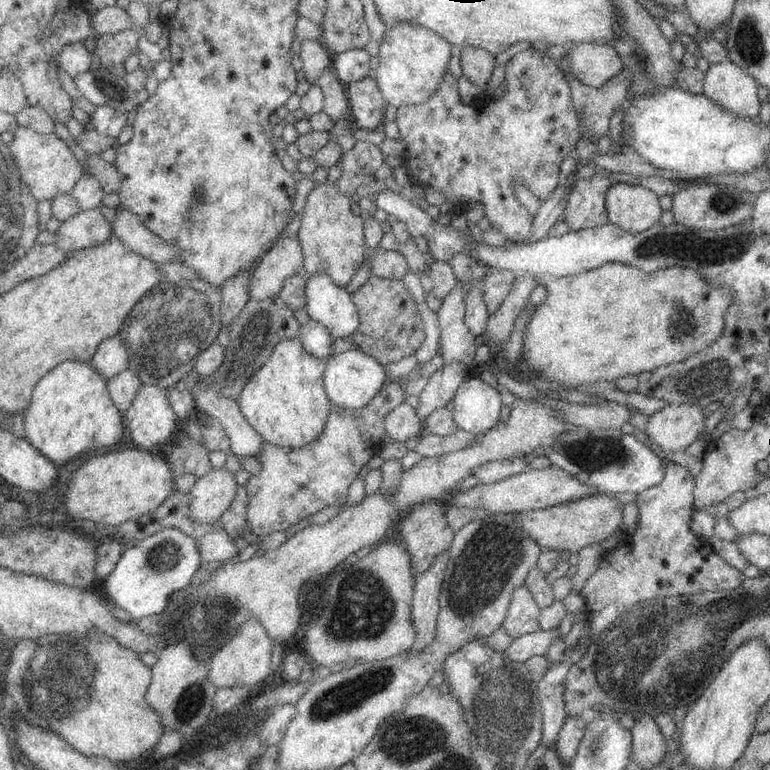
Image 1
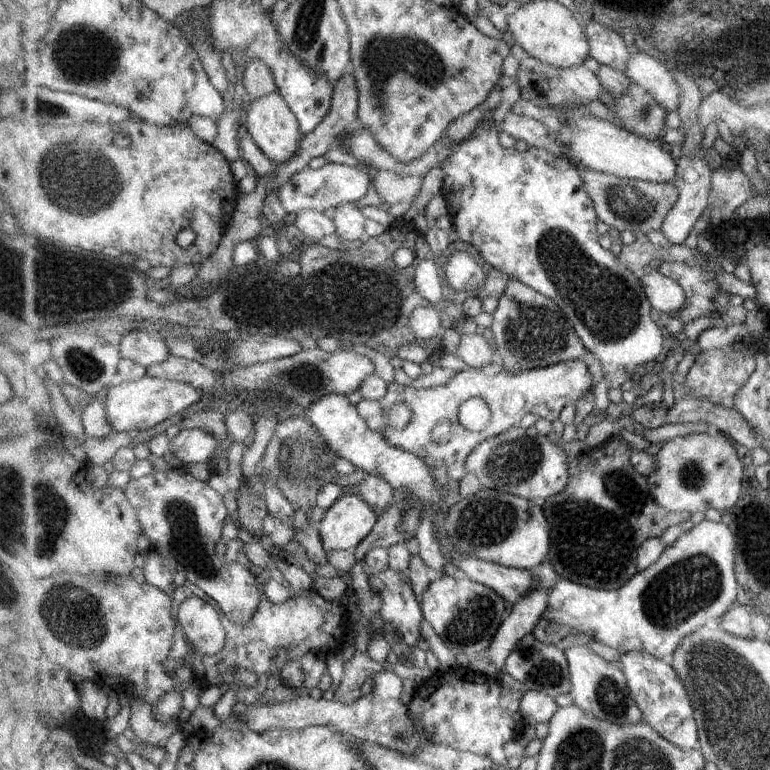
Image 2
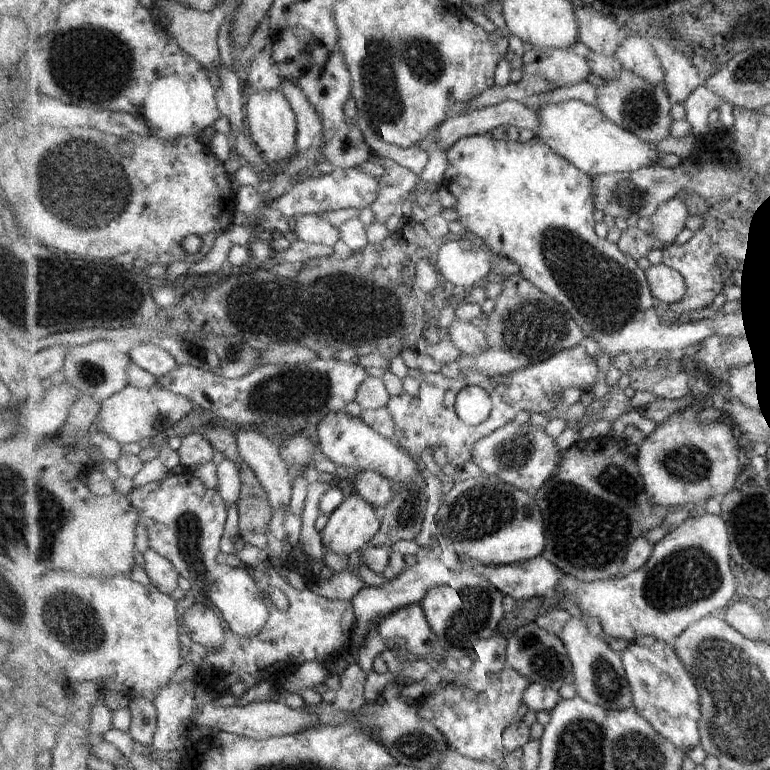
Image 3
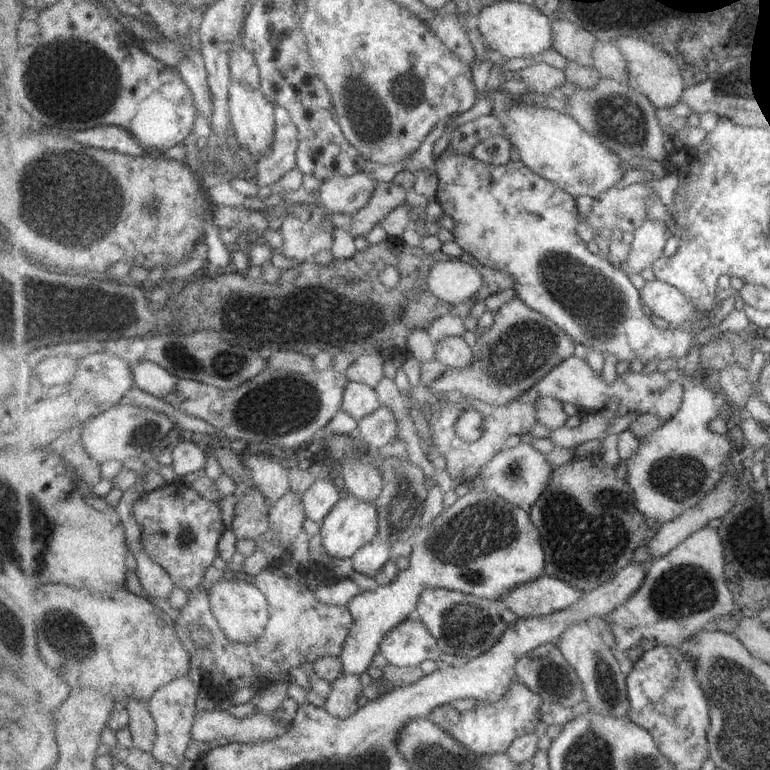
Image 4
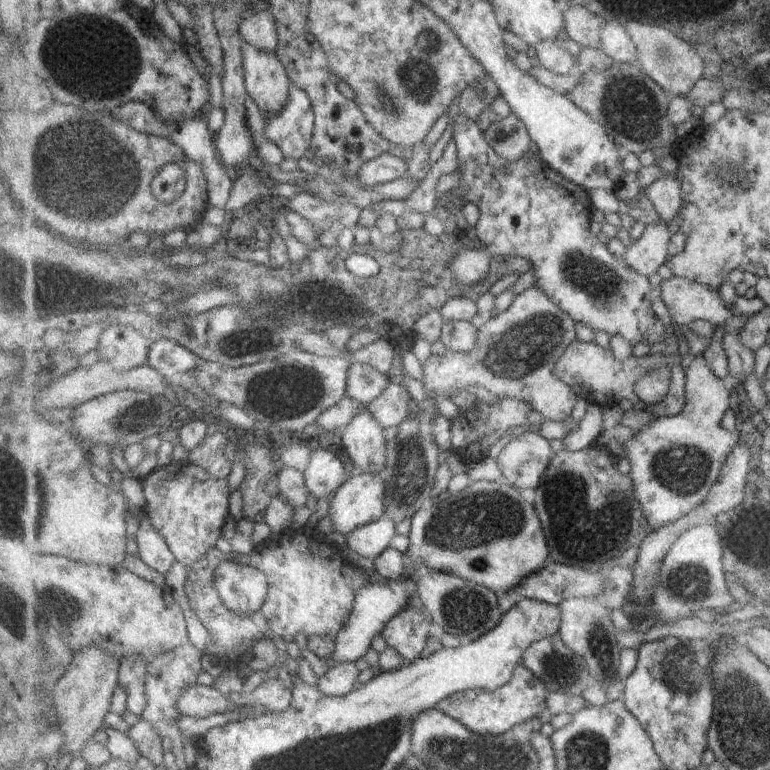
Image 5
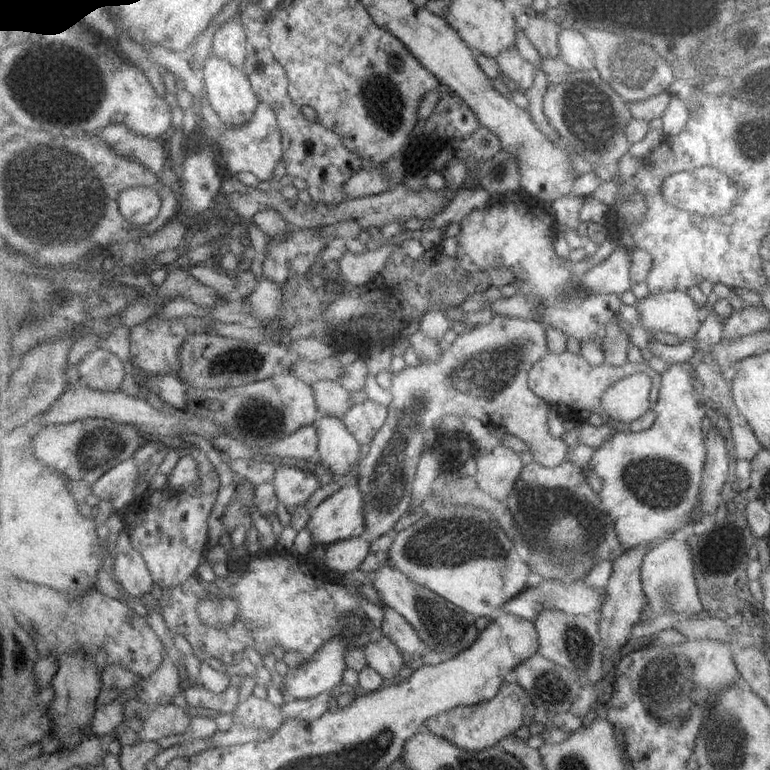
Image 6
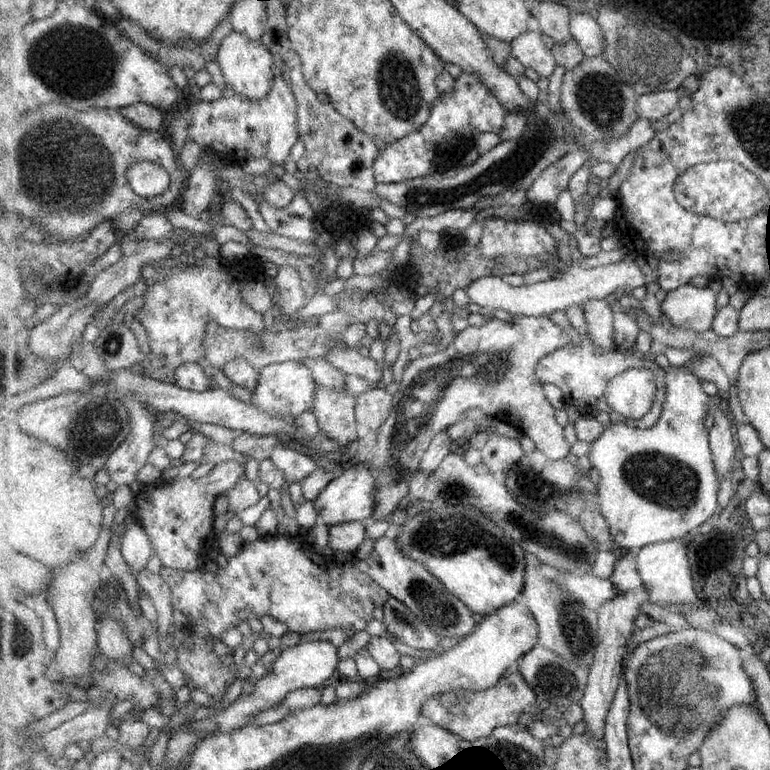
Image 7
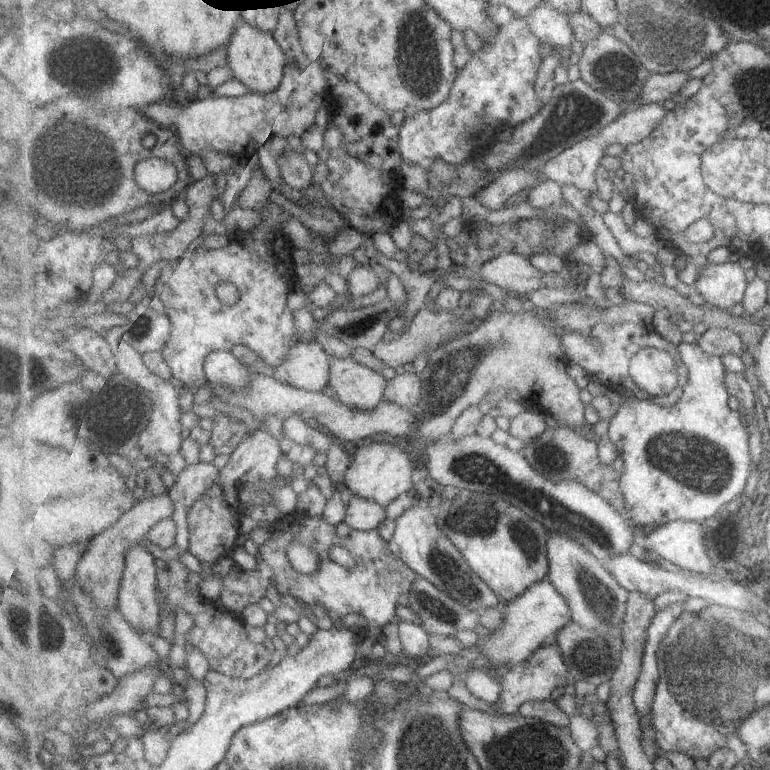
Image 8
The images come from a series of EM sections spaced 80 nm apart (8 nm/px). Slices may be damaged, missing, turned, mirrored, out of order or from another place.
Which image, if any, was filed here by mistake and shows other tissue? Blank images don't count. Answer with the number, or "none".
1

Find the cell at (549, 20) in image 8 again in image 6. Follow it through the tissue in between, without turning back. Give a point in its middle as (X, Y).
(511, 63)

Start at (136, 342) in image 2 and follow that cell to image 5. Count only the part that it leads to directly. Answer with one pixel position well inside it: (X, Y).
(171, 360)

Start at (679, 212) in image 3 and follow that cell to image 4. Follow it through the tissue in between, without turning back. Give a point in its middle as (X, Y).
(649, 241)

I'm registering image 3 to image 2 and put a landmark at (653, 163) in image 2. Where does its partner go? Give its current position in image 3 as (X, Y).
(651, 155)

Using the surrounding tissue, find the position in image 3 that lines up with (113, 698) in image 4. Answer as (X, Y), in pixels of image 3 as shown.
(114, 683)

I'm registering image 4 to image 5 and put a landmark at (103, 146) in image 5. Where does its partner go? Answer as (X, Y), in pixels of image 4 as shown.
(88, 170)

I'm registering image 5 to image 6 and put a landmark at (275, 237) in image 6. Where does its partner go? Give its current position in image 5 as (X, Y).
(305, 214)

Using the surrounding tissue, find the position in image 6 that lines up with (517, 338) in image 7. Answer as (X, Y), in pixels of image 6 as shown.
(508, 345)

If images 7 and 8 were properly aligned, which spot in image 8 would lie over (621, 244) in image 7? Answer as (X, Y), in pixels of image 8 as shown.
(643, 224)

